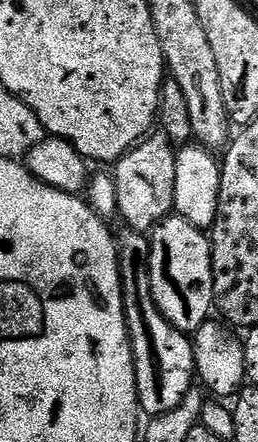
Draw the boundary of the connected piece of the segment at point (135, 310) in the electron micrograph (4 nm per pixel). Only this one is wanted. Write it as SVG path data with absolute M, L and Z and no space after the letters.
M123 227L116 236L118 269L122 283L122 301L126 315L126 332L130 336L130 349L134 351L136 390L139 409L147 417L168 414L195 387L197 362L194 341L187 333L174 328L152 298L150 285L150 237L136 229Z

